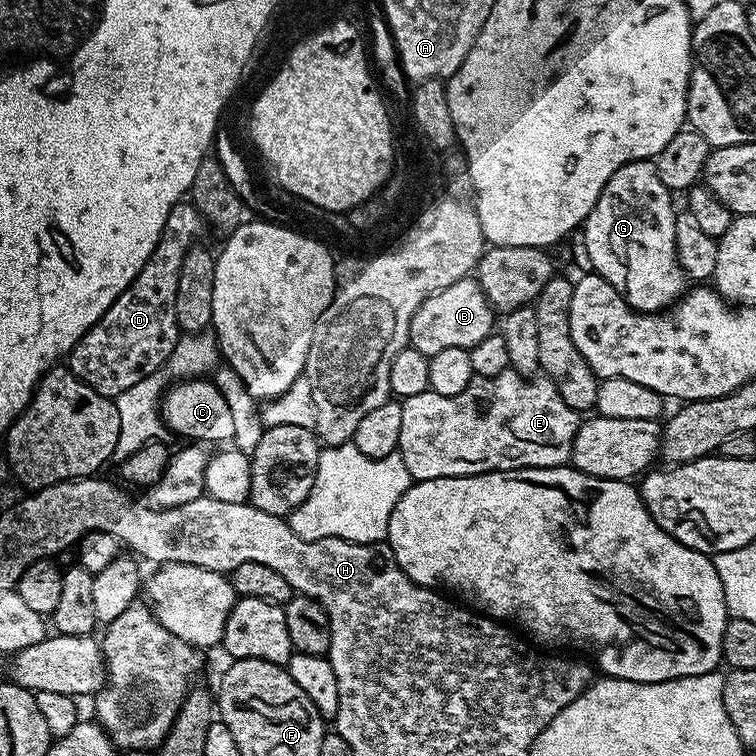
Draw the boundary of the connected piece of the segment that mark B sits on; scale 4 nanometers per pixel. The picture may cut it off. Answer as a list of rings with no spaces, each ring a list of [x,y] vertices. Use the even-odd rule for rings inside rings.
[[[465,278],[446,286],[440,292],[435,292],[430,298],[426,298],[420,303],[414,318],[410,322],[408,343],[411,348],[426,354],[428,357],[438,354],[438,350],[451,350],[453,346],[473,348],[478,346],[478,342],[482,342],[482,338],[493,335],[494,320],[492,324],[492,316],[494,317],[492,303],[481,290],[480,283],[475,278]]]

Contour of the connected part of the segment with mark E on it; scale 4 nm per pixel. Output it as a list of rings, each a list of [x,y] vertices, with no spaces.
[[[511,370],[493,376],[475,375],[462,394],[443,396],[429,390],[403,400],[398,451],[413,481],[509,472],[515,468],[562,468],[572,459],[574,438],[581,423],[581,413],[562,402],[554,382],[543,374],[528,379]]]

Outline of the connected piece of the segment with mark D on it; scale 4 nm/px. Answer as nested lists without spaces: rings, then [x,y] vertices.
[[[191,202],[175,204],[170,210],[170,218],[166,218],[166,226],[158,238],[158,246],[154,246],[154,254],[142,266],[142,270],[126,286],[124,293],[114,301],[98,318],[98,322],[86,335],[80,339],[66,357],[66,366],[86,386],[90,386],[98,394],[109,398],[121,396],[134,382],[142,382],[150,374],[161,371],[164,364],[170,358],[174,346],[181,338],[180,327],[176,325],[176,311],[174,310],[174,298],[178,294],[178,274],[182,270],[182,258],[197,243],[200,235],[206,232],[206,225],[200,211]]]

